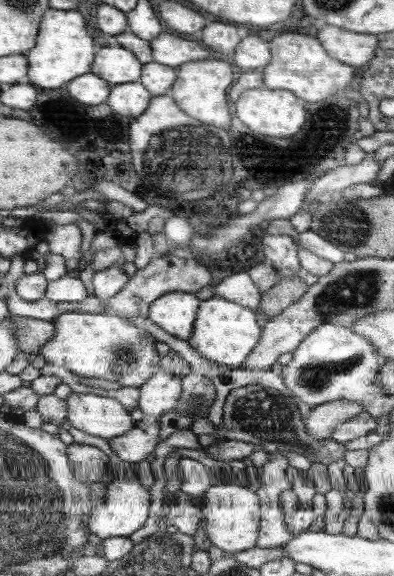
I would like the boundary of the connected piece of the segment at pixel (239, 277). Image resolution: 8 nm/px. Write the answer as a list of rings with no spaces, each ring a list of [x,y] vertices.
[[[236,272],[224,278],[214,292],[217,296],[236,302],[249,310],[255,310],[260,299],[260,292],[246,272]]]

